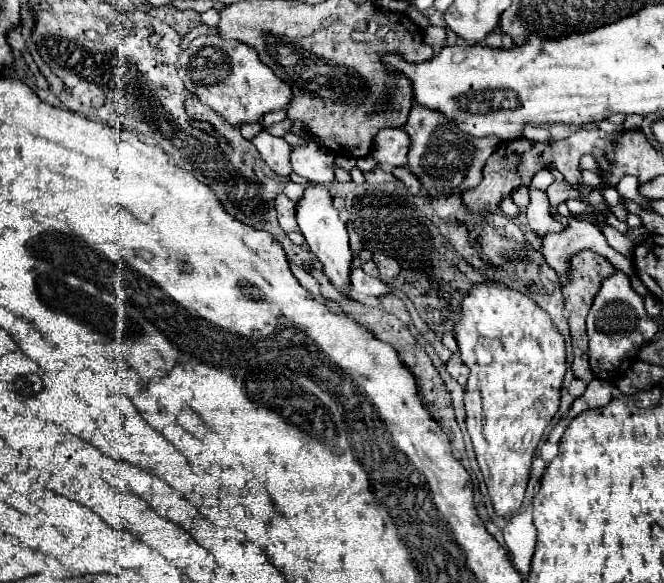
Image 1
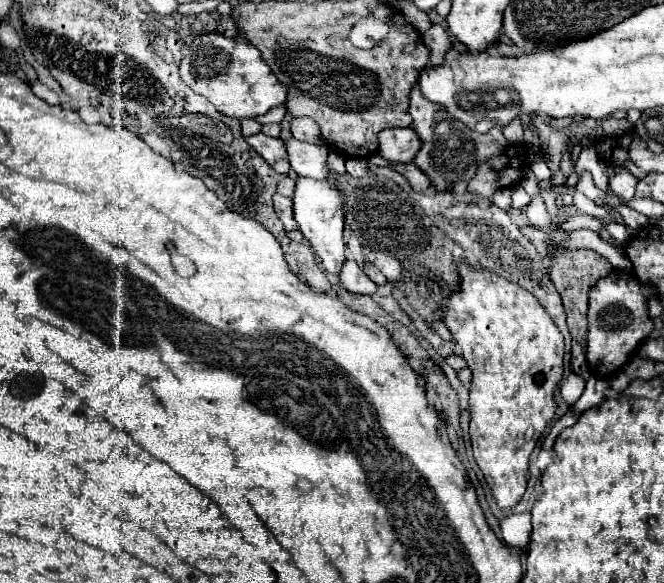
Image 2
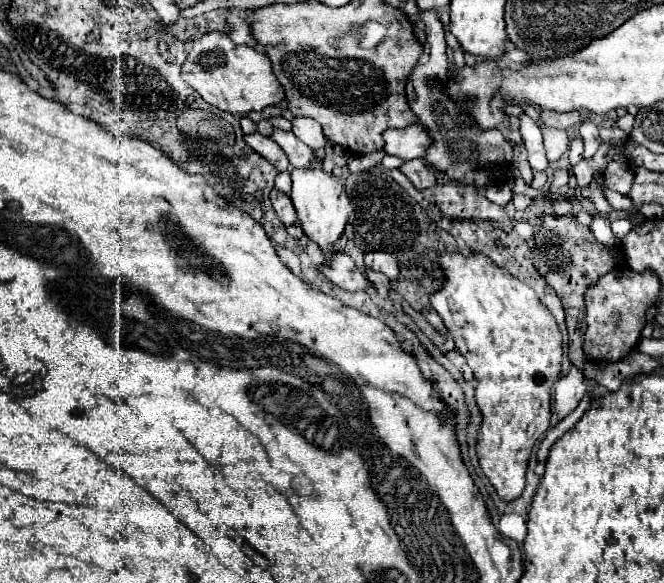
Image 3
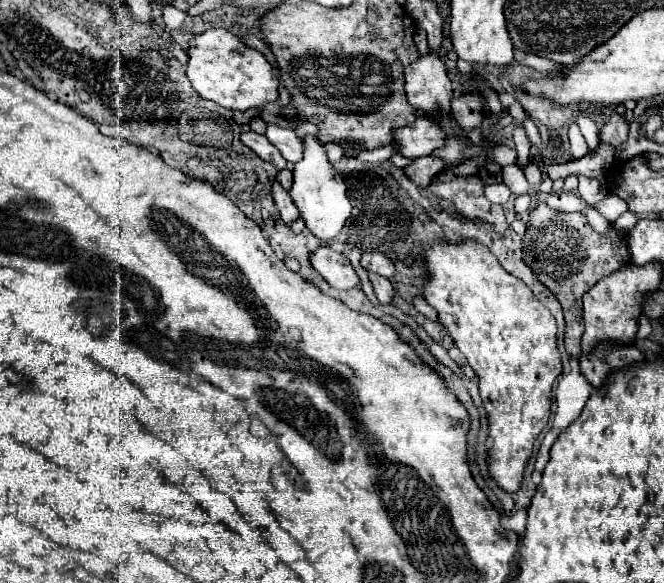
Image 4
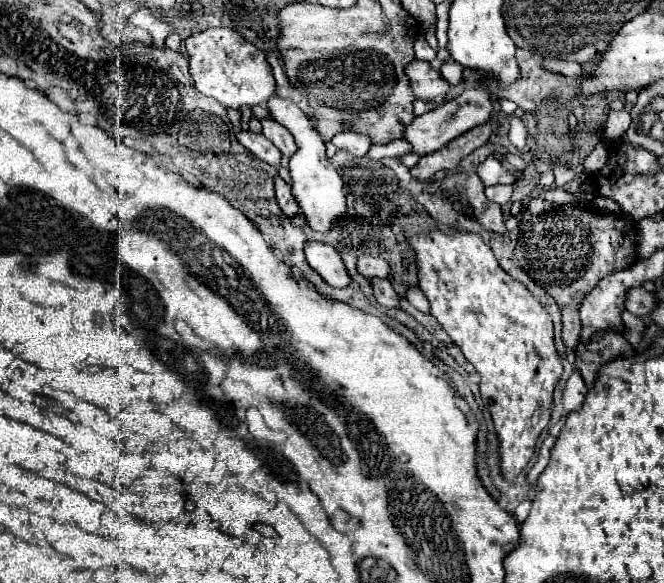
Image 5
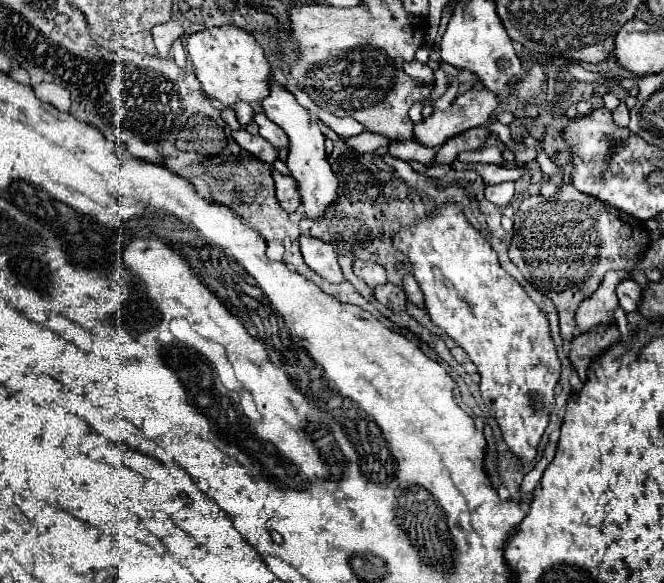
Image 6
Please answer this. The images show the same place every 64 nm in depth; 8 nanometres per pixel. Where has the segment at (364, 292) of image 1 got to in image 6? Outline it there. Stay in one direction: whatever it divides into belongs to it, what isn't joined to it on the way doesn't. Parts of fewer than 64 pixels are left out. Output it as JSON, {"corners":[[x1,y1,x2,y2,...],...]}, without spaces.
{"corners":[[302,234,300,236,300,250,302,250,306,264,318,276,322,276,326,282,330,282,330,284,342,284,344,282,344,276,342,276,342,270,338,264,338,254,336,254,332,244]]}

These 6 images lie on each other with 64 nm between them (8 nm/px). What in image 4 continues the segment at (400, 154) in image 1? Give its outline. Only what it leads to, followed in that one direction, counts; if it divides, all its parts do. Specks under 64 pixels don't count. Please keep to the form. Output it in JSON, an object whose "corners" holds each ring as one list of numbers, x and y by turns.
{"corners":[[418,116,418,120,402,130,394,130,394,150,406,158,428,156,432,150,444,144,444,132,426,116]]}

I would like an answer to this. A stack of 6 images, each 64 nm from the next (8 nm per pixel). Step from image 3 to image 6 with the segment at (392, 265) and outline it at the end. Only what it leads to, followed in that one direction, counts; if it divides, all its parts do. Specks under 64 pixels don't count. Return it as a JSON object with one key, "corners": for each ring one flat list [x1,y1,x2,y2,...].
{"corners":[[354,260,354,274,360,276,370,288,386,282,386,270,378,262,366,262,366,260]]}

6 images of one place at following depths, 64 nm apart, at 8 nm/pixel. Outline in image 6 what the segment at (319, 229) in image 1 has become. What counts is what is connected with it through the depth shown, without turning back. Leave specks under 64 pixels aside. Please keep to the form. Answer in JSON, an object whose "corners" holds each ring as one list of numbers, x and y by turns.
{"corners":[[276,80,270,82,270,96,262,100,264,114,278,124,290,138,290,150,288,150,288,160,286,166,290,170,290,176,296,180,298,194,302,200,302,206,306,210,306,218,312,218,312,222,318,222,324,218,328,208,338,202,338,178,334,176,326,150,324,150,324,134,316,122,310,120,308,110,302,108,296,98,282,88]]}

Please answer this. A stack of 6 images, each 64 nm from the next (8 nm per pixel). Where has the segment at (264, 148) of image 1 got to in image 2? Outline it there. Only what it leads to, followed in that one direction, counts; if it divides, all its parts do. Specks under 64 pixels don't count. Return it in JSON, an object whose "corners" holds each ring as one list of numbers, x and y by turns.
{"corners":[[262,132,246,138,246,142,282,176,288,174,290,164,288,164,288,154,286,154,286,144,280,138,266,136]]}

